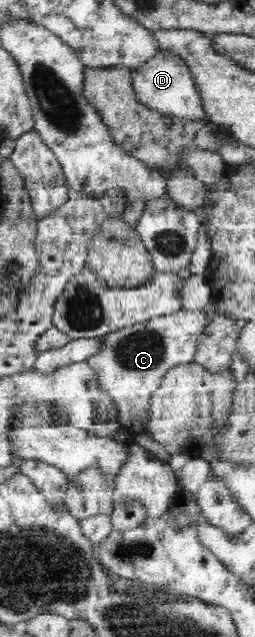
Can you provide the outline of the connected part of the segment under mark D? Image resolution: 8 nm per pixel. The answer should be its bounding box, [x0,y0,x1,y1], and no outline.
[131,51,206,120]

